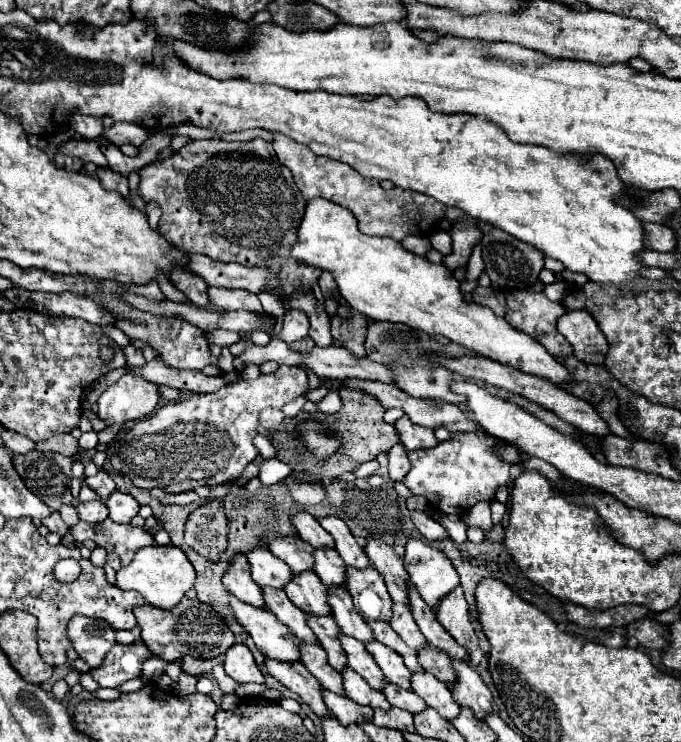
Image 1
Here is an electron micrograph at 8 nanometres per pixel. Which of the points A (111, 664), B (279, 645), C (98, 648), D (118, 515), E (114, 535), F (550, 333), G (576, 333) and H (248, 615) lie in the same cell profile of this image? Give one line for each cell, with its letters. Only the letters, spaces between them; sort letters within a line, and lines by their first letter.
A
B H
C
D
E
F
G

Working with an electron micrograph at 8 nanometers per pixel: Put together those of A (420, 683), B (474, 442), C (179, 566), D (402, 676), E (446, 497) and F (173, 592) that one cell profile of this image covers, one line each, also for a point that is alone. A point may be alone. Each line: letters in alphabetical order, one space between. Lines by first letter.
A
B E
C F
D

